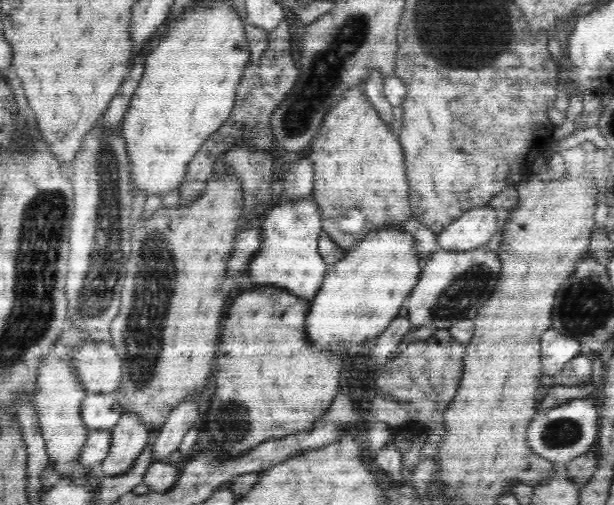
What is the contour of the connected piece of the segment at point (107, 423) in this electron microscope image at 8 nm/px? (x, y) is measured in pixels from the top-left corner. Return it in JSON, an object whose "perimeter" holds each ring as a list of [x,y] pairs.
{"perimeter":[[[110,392],[86,394],[80,410],[84,425],[90,432],[113,428],[123,413],[123,408],[110,396]]]}

